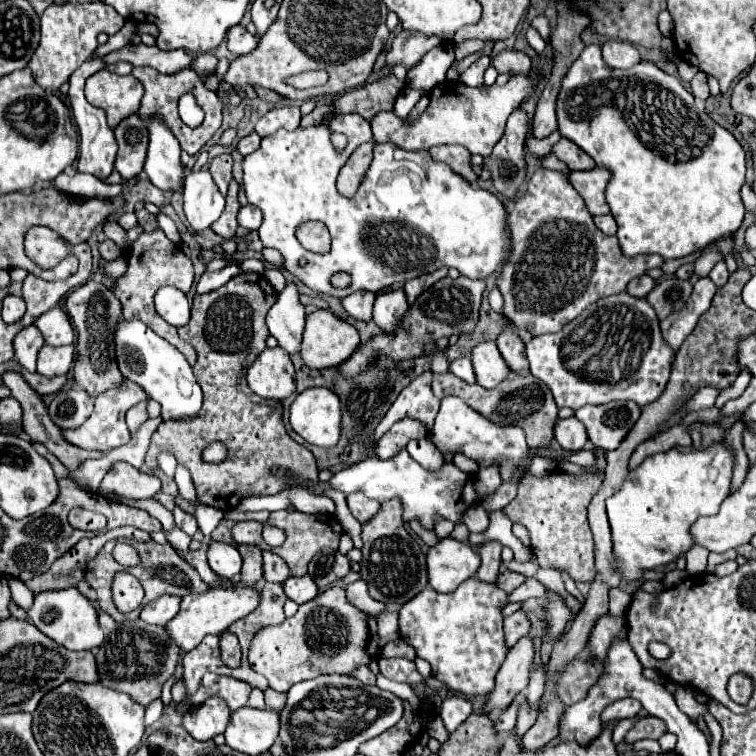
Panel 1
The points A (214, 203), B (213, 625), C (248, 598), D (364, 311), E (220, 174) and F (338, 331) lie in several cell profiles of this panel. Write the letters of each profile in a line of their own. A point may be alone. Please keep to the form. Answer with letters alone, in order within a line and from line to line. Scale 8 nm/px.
A
B C
D
E
F

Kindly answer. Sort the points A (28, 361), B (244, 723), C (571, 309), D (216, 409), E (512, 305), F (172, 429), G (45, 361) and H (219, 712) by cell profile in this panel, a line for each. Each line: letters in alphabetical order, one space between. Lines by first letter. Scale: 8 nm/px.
A
B
C E
D F
G
H

